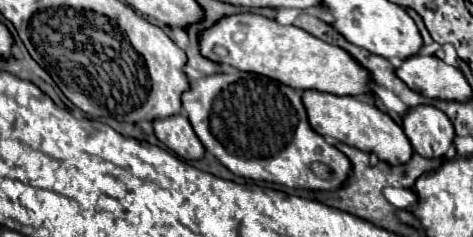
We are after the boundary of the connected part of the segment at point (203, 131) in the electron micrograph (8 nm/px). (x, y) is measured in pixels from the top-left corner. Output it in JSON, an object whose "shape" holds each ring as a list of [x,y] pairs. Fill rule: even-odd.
{"shape":[[[234,69],[234,73],[214,73],[202,79],[190,79],[190,89],[182,93],[182,109],[188,121],[192,123],[194,133],[206,147],[206,151],[210,151],[234,175],[254,179],[254,181],[286,185],[290,189],[314,189],[314,191],[316,189],[324,189],[324,191],[338,189],[350,173],[350,161],[346,161],[344,153],[338,153],[334,145],[330,145],[322,135],[318,135],[310,127],[306,109],[298,93],[300,91],[288,85],[282,85],[274,79]],[[316,161],[328,165],[334,177],[320,179],[312,171],[312,163]]]}

